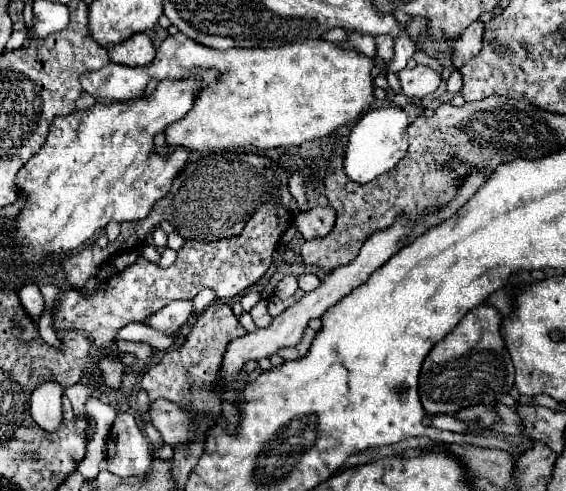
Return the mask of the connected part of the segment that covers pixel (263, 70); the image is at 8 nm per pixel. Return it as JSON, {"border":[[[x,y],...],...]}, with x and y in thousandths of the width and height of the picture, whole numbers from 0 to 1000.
{"border":[[[313,67],[306,75],[295,75],[274,112],[274,124],[253,136],[224,136],[193,128],[182,141],[171,141],[164,149],[150,149],[143,157],[147,181],[168,198],[175,210],[189,206],[239,206],[253,198],[260,169],[267,161],[292,165],[292,161],[327,161],[345,141],[380,141],[387,145],[387,157],[373,173],[359,173],[348,185],[345,210],[337,226],[330,230],[330,242],[316,242],[306,255],[292,263],[292,295],[327,299],[330,308],[369,308],[369,303],[429,303],[429,299],[454,299],[454,303],[486,303],[486,299],[514,299],[532,295],[539,287],[574,279],[585,267],[592,267],[602,255],[613,255],[638,238],[659,210],[659,161],[655,141],[663,136],[655,116],[634,112],[631,104],[602,104],[581,84],[557,79],[539,88],[518,88],[504,92],[496,100],[401,100],[383,104],[373,96],[362,96],[323,67]]]}

